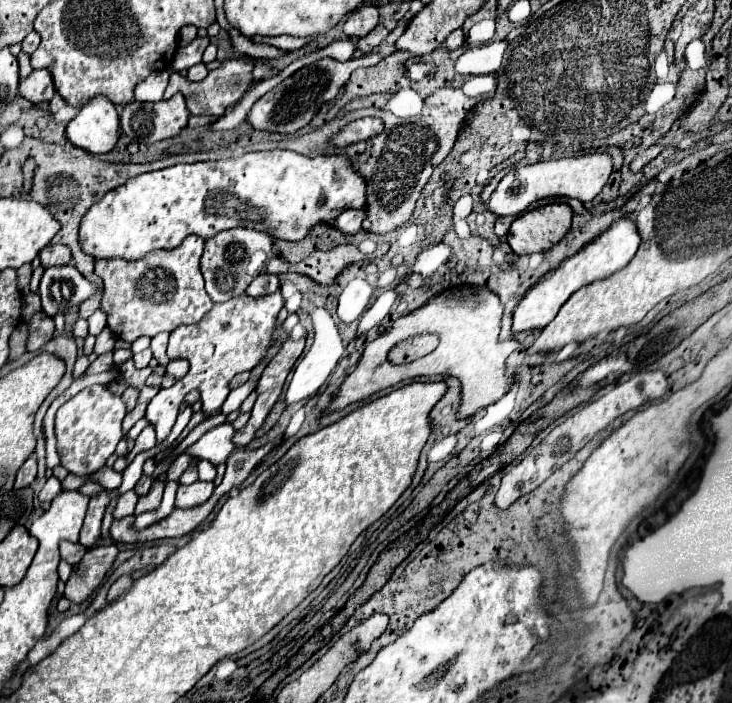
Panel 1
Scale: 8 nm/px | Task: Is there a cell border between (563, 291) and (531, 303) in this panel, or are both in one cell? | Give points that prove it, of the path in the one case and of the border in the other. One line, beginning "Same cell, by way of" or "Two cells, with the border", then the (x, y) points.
Same cell, by way of (547, 300)

